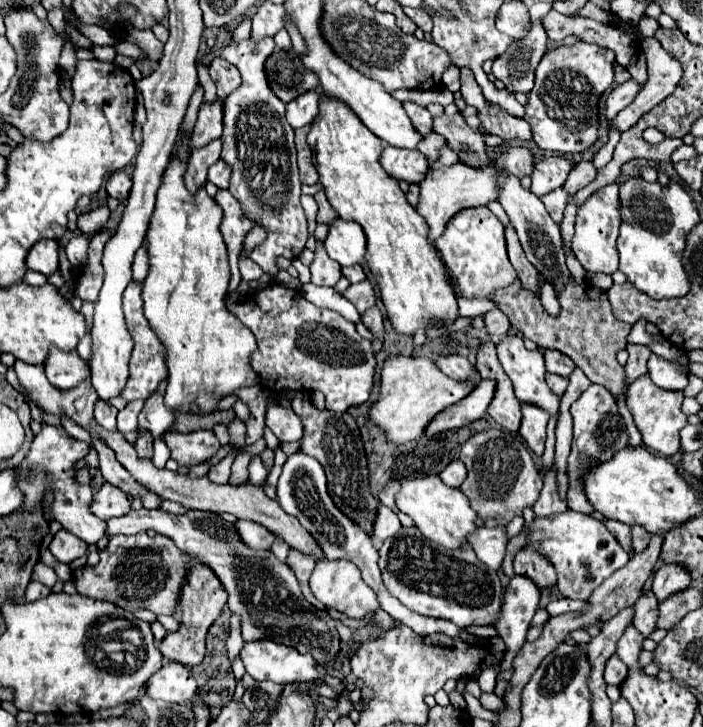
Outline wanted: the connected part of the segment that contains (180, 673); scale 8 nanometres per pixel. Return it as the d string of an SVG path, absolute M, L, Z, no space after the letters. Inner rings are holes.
M165 662L159 672L155 672L145 686L145 694L165 702L185 704L193 698L197 682L191 676L189 668L179 662Z

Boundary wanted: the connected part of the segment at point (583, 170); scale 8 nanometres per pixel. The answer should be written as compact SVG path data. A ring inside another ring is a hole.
M581 160L581 162L577 162L577 164L571 168L571 172L569 172L569 176L567 176L565 184L563 184L563 190L565 190L567 194L575 194L575 192L579 192L583 186L587 186L587 184L595 178L595 174L597 174L597 170L593 168L593 164Z

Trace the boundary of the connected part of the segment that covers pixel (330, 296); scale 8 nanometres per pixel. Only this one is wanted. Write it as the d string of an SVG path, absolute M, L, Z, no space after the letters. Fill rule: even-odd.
M311 282L309 284L303 284L301 286L301 292L303 296L313 302L315 306L321 306L321 308L331 308L335 312L339 312L345 320L357 324L361 320L361 314L345 300L341 298L339 292L335 292L333 288L319 288L319 286L313 286Z

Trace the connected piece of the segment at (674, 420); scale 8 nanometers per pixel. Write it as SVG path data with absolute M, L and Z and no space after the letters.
M649 374L639 376L633 386L629 386L629 398L627 398L627 408L633 414L633 420L637 428L643 434L643 442L647 448L661 452L663 456L673 456L679 452L679 432L687 424L687 416L681 412L683 404L683 390L661 390L657 384L653 384Z

